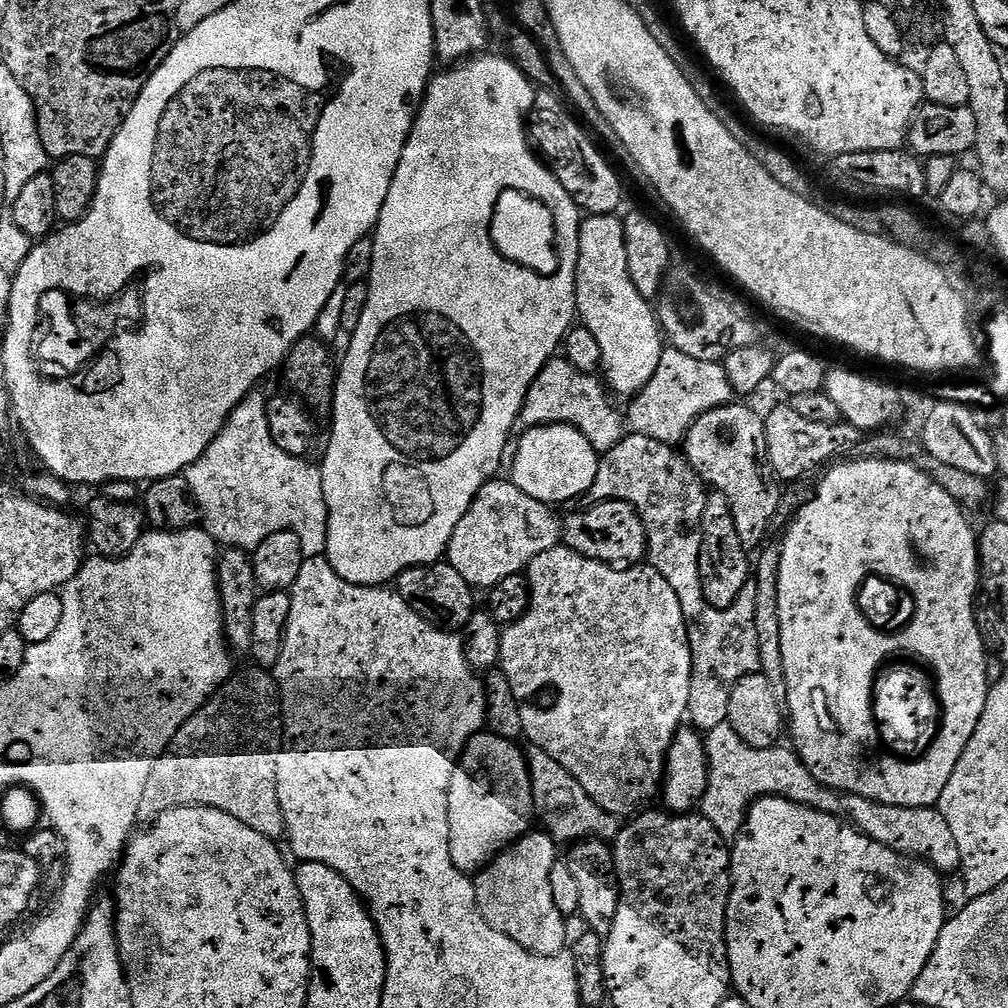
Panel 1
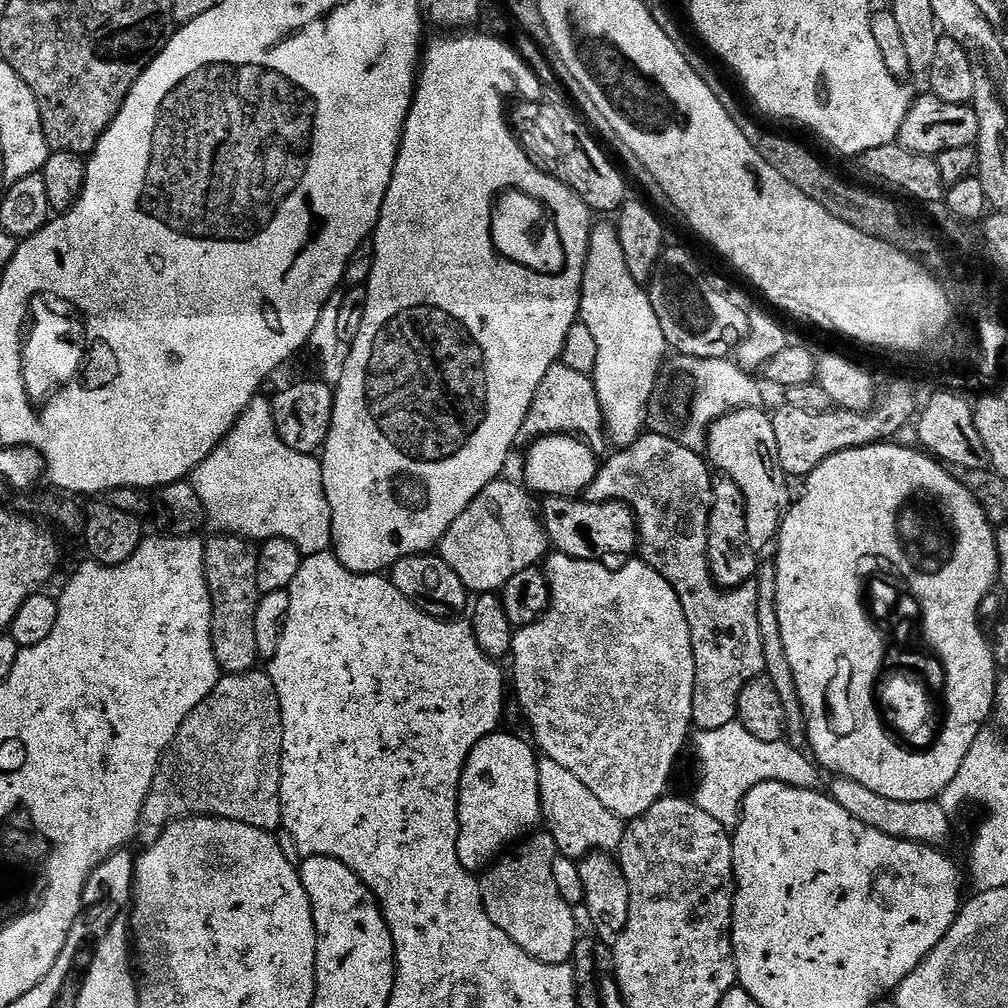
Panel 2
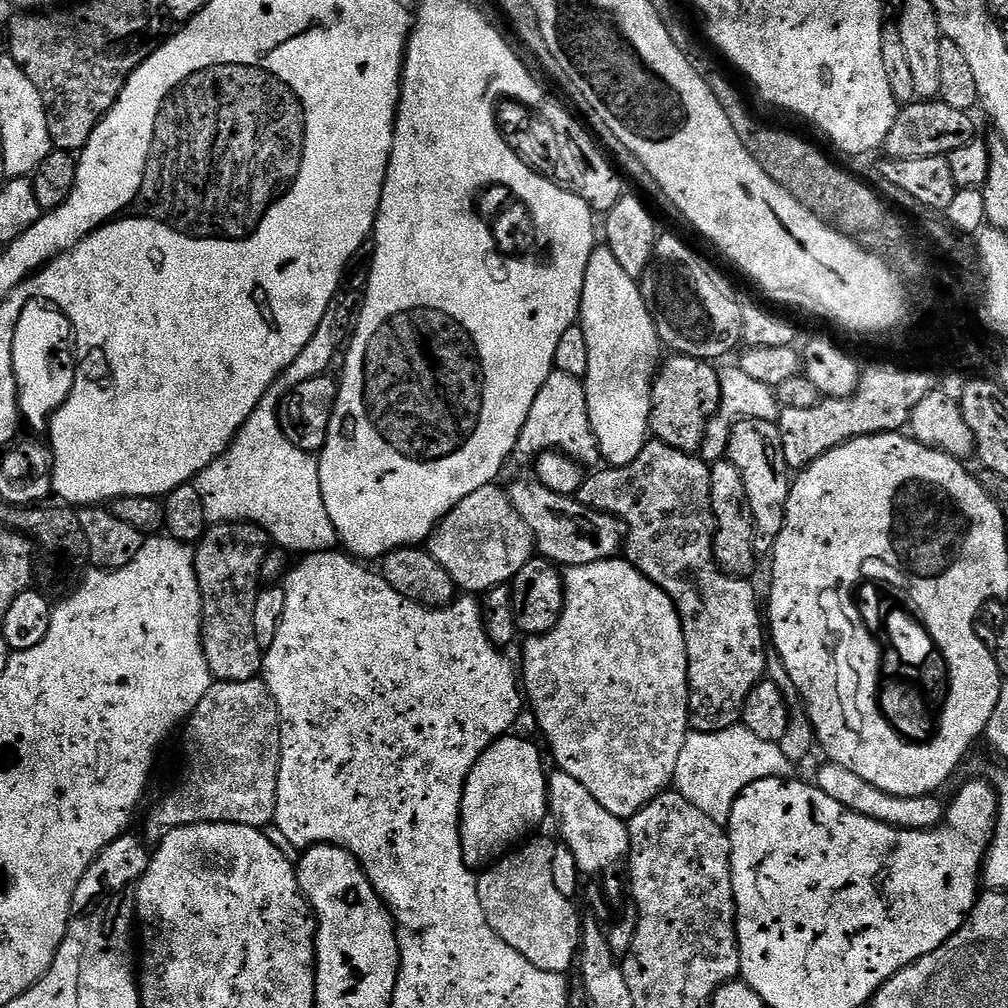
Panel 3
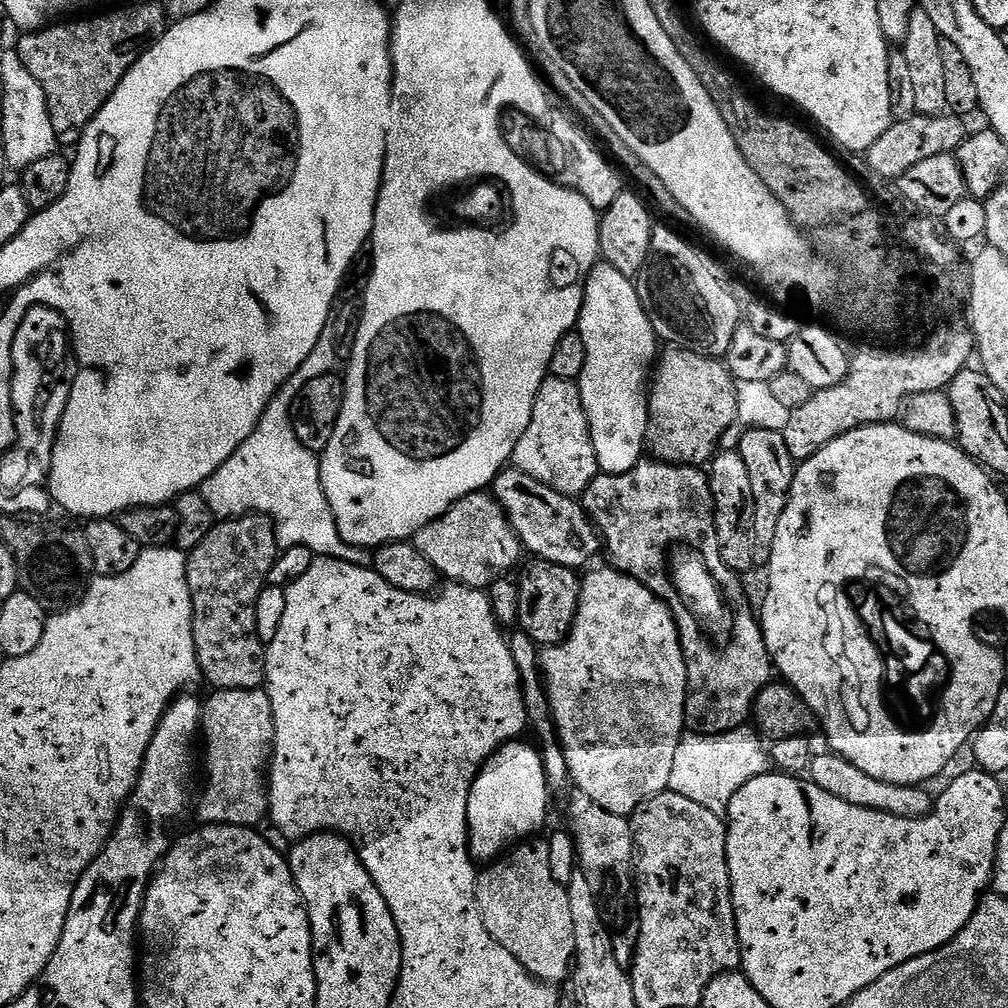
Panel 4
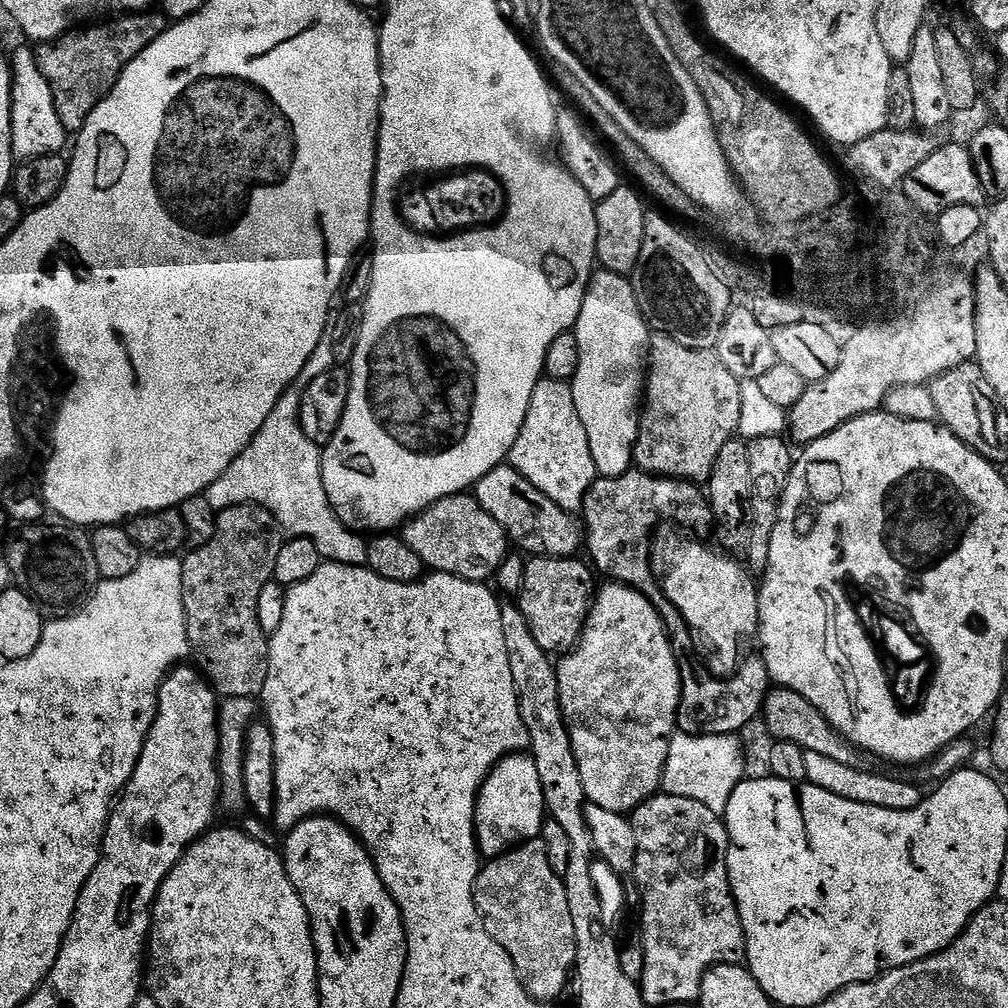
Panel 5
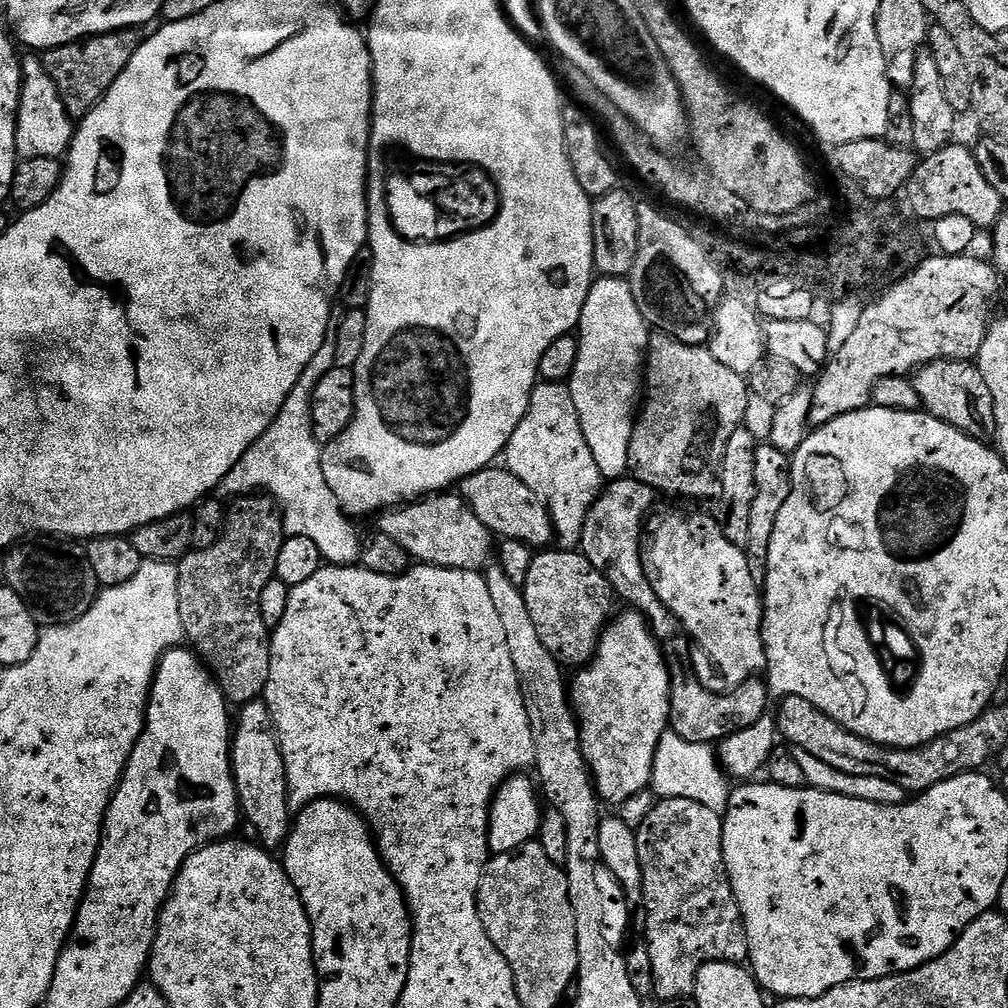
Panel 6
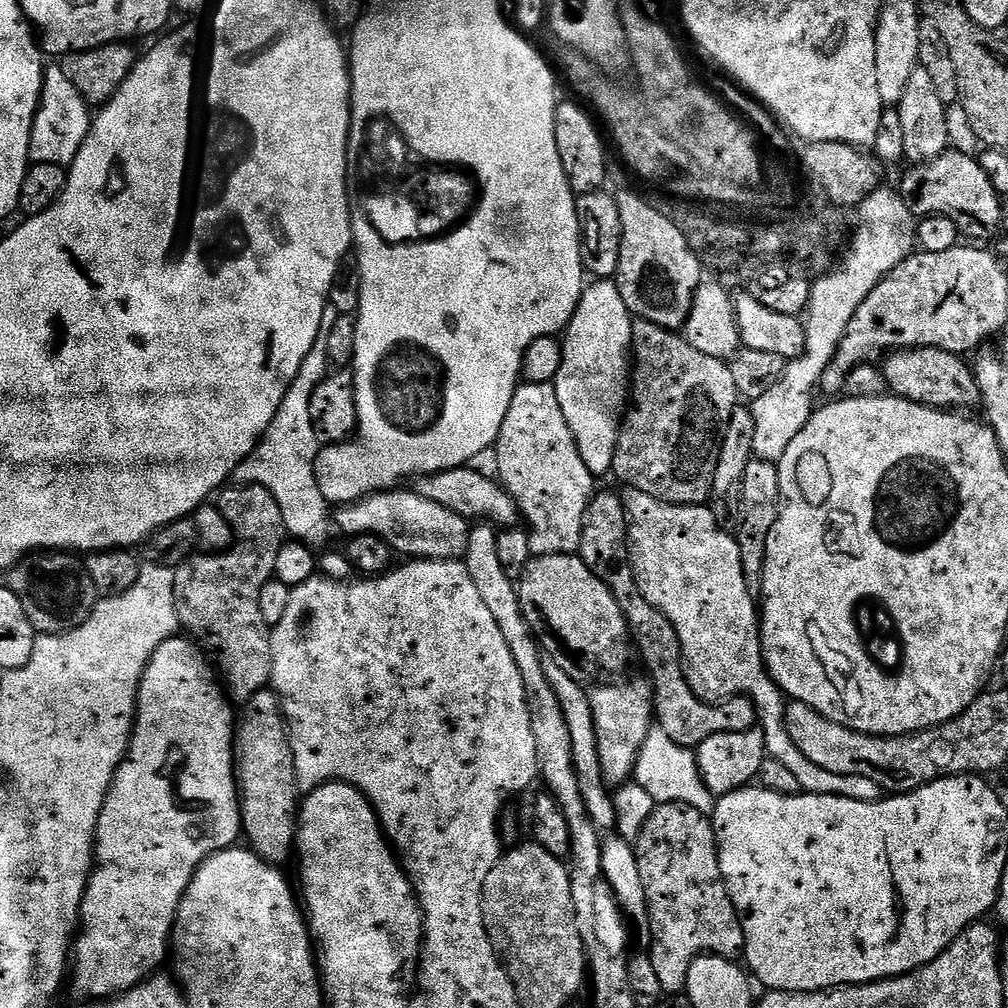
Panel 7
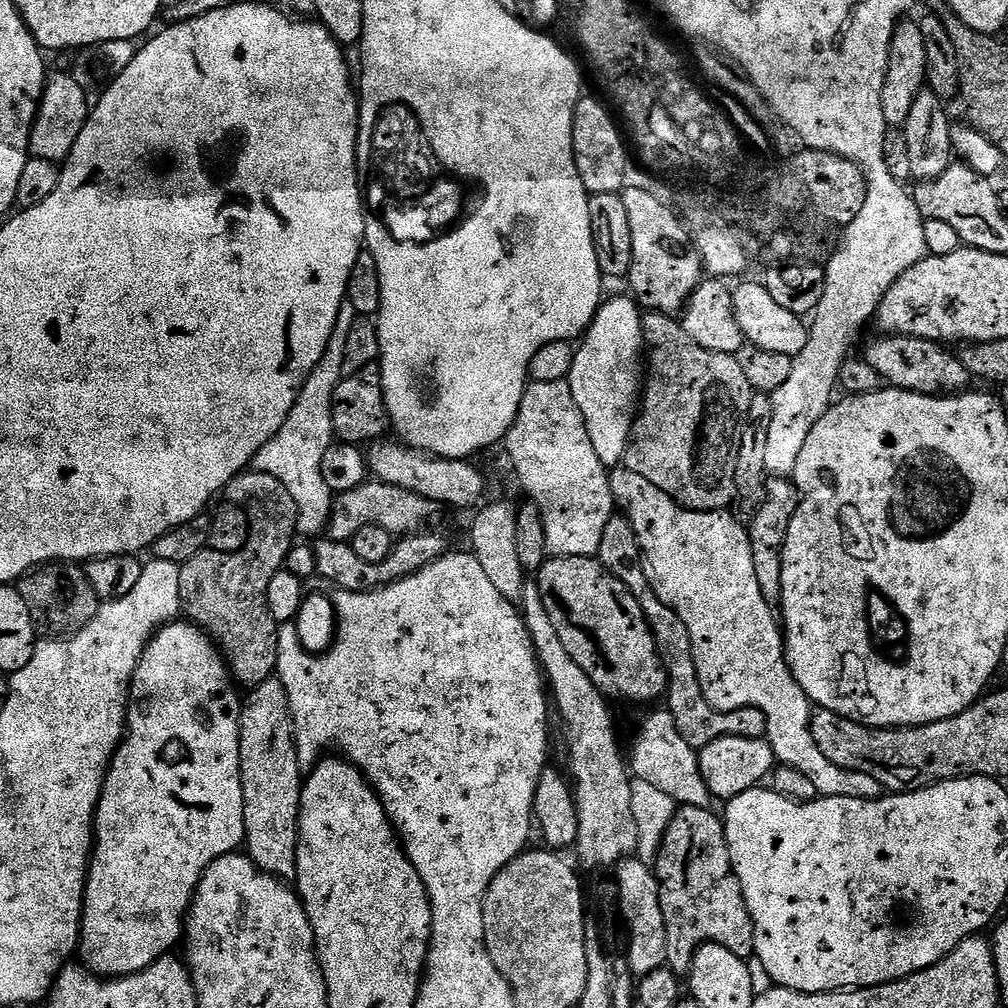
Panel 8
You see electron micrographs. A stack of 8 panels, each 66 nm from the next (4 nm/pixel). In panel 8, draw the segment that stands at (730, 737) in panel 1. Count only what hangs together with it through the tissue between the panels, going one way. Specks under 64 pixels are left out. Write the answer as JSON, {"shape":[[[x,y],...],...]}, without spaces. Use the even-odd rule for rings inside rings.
{"shape":[[[666,710],[652,712],[644,720],[640,733],[636,736],[636,745],[630,752],[630,768],[635,779],[650,782],[650,786],[658,786],[662,794],[670,794],[677,805],[690,808],[711,809],[714,797],[708,791],[706,782],[699,772],[697,749],[692,748],[678,734],[674,718]]]}

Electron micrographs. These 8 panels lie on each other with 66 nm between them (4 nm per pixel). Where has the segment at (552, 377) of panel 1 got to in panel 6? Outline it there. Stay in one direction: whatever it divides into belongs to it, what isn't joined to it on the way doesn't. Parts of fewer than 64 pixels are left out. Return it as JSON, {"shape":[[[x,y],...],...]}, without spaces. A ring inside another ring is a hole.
{"shape":[[[537,383],[532,390],[526,414],[522,422],[518,422],[518,430],[514,430],[510,442],[504,447],[502,464],[514,474],[514,478],[526,482],[526,486],[530,486],[530,490],[534,490],[534,494],[538,494],[538,498],[542,498],[548,505],[548,512],[552,515],[554,536],[558,544],[560,540],[559,547],[564,550],[575,549],[582,538],[586,514],[602,491],[602,477],[598,470],[598,462],[594,462],[594,454],[590,454],[590,446],[586,446],[578,410],[574,410],[574,402],[571,394],[568,393],[567,383]]]}

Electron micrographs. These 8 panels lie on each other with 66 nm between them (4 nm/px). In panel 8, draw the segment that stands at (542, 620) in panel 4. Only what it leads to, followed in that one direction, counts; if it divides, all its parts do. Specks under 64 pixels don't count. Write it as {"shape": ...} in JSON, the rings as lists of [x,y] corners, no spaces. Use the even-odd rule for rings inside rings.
{"shape":[[[553,556],[545,559],[543,566],[535,573],[534,583],[542,594],[542,606],[546,606],[550,622],[554,622],[554,630],[558,630],[558,642],[562,642],[566,654],[570,654],[570,658],[586,670],[590,682],[594,682],[605,697],[613,701],[633,700],[636,704],[656,700],[659,696],[661,699],[668,691],[668,679],[660,665],[660,655],[650,626],[642,614],[640,600],[616,577],[619,575],[615,571],[607,567],[604,569],[598,561],[590,556]]]}

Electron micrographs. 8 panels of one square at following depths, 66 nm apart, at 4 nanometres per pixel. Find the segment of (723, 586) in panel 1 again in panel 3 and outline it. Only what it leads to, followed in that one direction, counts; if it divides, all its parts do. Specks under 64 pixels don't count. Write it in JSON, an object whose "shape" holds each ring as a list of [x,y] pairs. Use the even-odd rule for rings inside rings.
{"shape":[[[726,458],[711,465],[711,506],[716,519],[712,538],[712,552],[715,554],[716,564],[730,576],[751,577],[758,557],[753,549],[754,536],[750,533],[752,510],[749,495],[746,494],[741,472]]]}

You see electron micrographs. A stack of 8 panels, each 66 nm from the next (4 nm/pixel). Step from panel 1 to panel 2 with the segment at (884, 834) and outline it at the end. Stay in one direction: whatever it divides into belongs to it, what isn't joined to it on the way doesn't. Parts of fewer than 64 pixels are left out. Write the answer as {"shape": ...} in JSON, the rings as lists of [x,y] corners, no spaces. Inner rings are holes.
{"shape":[[[837,776],[831,781],[830,795],[842,810],[854,814],[858,822],[866,826],[874,826],[874,830],[882,830],[882,834],[890,834],[894,838],[913,840],[919,844],[944,846],[948,835],[952,832],[953,817],[948,814],[940,802],[894,802],[894,798],[882,798],[882,794],[874,794],[874,790],[866,790],[859,782],[854,782],[845,776]]]}

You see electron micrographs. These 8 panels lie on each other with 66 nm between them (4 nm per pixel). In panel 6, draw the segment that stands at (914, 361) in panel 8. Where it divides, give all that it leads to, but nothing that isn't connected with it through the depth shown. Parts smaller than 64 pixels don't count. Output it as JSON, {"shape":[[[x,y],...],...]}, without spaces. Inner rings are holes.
{"shape":[[[935,360],[924,364],[911,377],[914,390],[918,392],[920,408],[934,418],[962,430],[975,440],[987,441],[990,436],[990,414],[994,402],[986,378],[982,378],[975,363],[966,360]]]}

